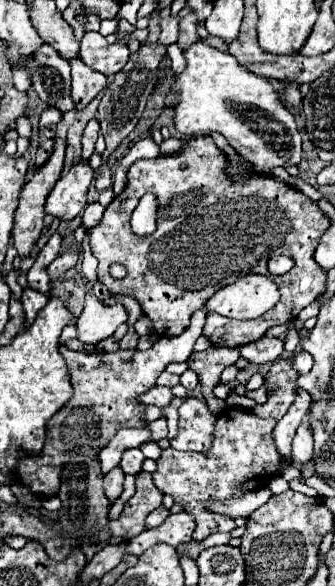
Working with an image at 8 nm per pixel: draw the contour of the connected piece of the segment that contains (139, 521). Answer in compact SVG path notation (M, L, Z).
M149 472L137 474L137 492L125 502L117 520L109 520L107 528L115 538L135 538L145 530L145 516L163 504L163 492L153 484Z

